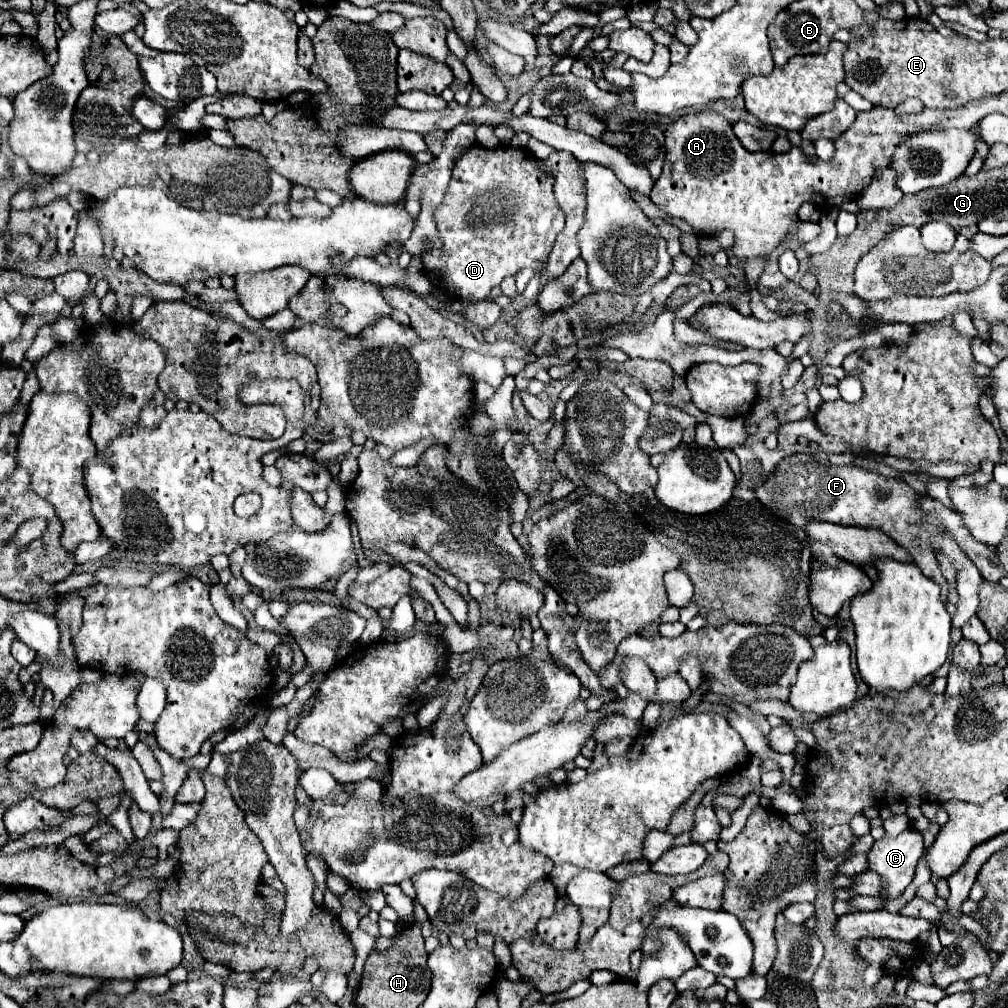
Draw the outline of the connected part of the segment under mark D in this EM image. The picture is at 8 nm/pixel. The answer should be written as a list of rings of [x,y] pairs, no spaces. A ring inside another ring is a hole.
[[[472,144],[454,162],[450,184],[446,188],[442,206],[436,212],[444,254],[440,258],[432,258],[430,266],[426,266],[426,276],[432,280],[434,288],[450,294],[456,300],[486,300],[494,286],[498,286],[504,278],[514,276],[518,270],[544,270],[554,240],[564,228],[564,212],[554,198],[552,186],[552,174],[544,172],[542,162],[526,148],[512,148],[510,144],[504,144],[488,150],[480,144]]]

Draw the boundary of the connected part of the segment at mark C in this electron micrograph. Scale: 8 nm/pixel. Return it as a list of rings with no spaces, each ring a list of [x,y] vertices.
[[[906,828],[896,838],[884,836],[874,842],[868,852],[868,870],[880,874],[884,880],[886,896],[880,898],[884,904],[902,896],[914,878],[916,862],[922,854],[924,840],[916,828]]]

